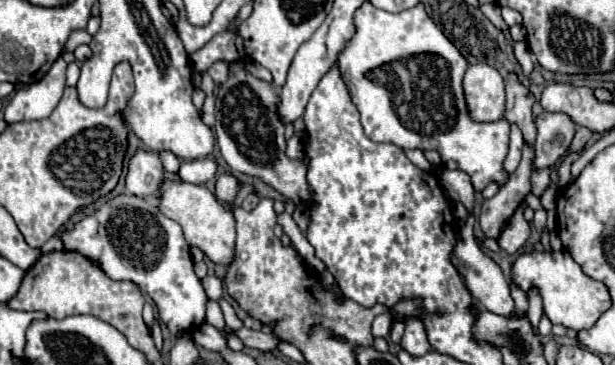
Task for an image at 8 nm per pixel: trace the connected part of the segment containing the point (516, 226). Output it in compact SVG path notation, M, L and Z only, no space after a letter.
M523 202L515 210L515 214L509 220L509 224L505 226L505 230L501 232L501 236L497 238L501 250L505 250L507 254L515 254L525 244L525 240L529 238L529 222L523 218L525 206L527 206L527 202Z

